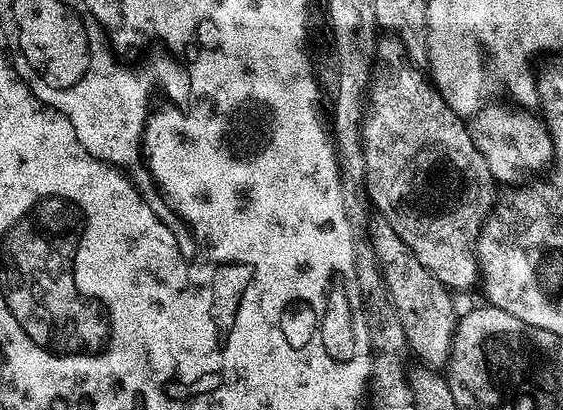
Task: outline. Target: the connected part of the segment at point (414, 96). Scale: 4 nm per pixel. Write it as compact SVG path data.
M407 67L407 77L403 81L405 85L397 85L393 91L383 89L383 93L397 97L397 103L391 105L391 111L381 107L373 119L364 116L362 139L365 167L362 172L367 176L367 193L379 212L376 214L387 221L397 235L401 235L419 262L448 289L471 289L475 280L478 282L481 277L476 241L483 222L495 207L497 182L489 171L489 163L485 163L481 151L477 151L464 118L458 117L447 106L442 95L424 81L418 72L409 75Z

